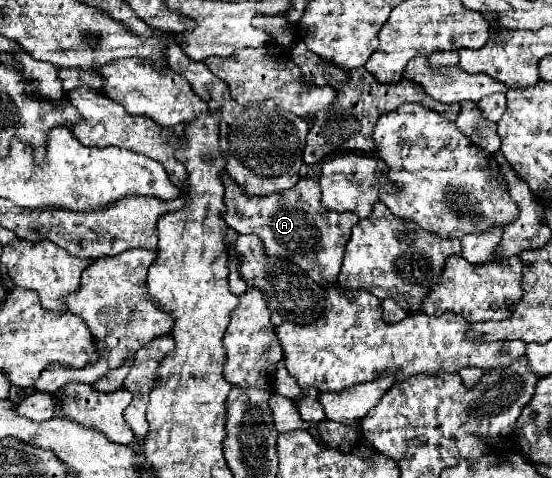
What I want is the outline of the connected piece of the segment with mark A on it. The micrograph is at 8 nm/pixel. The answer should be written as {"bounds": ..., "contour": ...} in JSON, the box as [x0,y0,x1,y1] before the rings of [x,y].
{"bounds":[223,174,359,286],"contour":[[[227,174],[223,176],[223,184],[225,184],[225,198],[223,198],[223,202],[227,206],[227,212],[223,214],[223,220],[231,228],[235,228],[241,234],[257,234],[263,240],[265,254],[269,258],[293,260],[317,284],[333,286],[337,282],[337,274],[341,270],[345,246],[347,246],[347,240],[351,236],[351,226],[359,220],[357,214],[353,214],[353,212],[333,212],[333,210],[325,208],[321,204],[319,184],[313,178],[301,178],[293,188],[289,188],[285,192],[273,192],[273,196],[245,196],[245,192],[241,192],[241,186],[235,184],[235,180],[229,180]]]}

